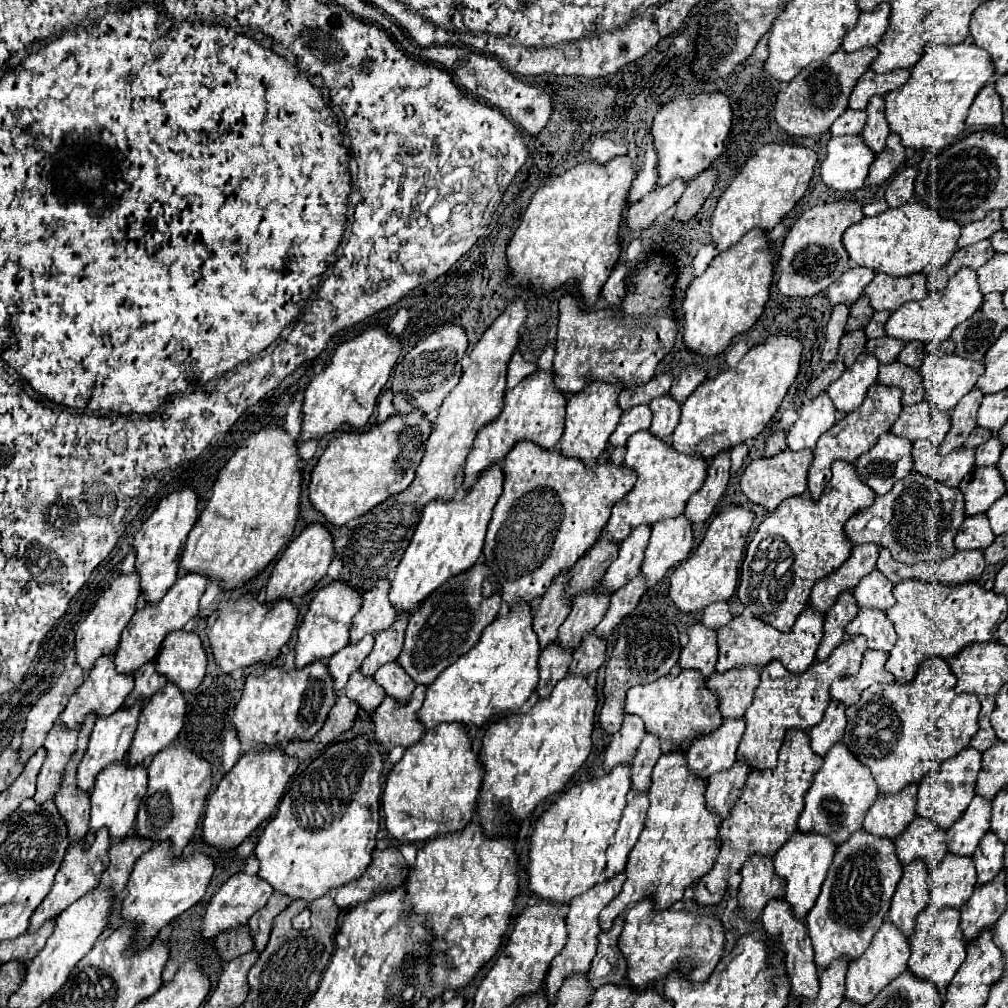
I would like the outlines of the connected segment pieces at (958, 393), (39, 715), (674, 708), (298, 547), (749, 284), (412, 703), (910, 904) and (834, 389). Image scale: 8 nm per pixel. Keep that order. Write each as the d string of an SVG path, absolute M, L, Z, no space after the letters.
M927 354L921 366L925 396L939 412L951 410L983 374L983 362L965 360L957 354L935 358Z
M79 664L65 668L65 672L57 678L55 686L49 692L45 692L31 706L27 724L23 730L23 742L21 742L21 760L23 762L27 762L33 756L33 752L43 746L47 732L59 718L59 712L63 712L63 708L67 706L75 688L81 686L83 678L85 678L85 672L83 672L83 668L79 668Z
M679 670L677 676L667 674L647 686L633 686L627 692L625 712L641 716L647 732L657 734L659 738L669 738L673 748L683 748L685 740L713 732L723 722L719 704L715 704L715 692L707 692L707 678L703 678L699 670Z
M313 522L307 524L305 530L289 542L289 546L283 550L281 558L275 562L273 572L269 576L267 584L267 602L273 602L277 598L295 598L295 596L305 596L325 574L335 556L333 548L333 536L327 530L327 526Z
M753 228L739 240L713 258L709 268L693 280L685 292L683 316L685 316L685 336L683 342L689 350L715 356L723 352L729 342L749 330L769 300L769 288L773 282L773 252L767 240L767 232Z
M419 684L407 704L395 704L395 700L387 696L373 712L375 740L381 742L385 748L391 748L391 744L401 744L405 748L415 744L425 732L423 724L419 724L417 718L417 712L425 700L425 692L427 686Z
M911 864L911 868L903 870L903 878L895 890L889 908L889 920L909 936L915 926L915 916L929 902L929 890L925 886L927 868L923 864Z
M863 352L859 360L853 364L853 368L847 368L839 380L835 380L829 386L829 396L835 404L835 408L841 414L853 412L859 408L865 400L865 392L871 384L877 382L877 372L879 372L879 360L875 356Z

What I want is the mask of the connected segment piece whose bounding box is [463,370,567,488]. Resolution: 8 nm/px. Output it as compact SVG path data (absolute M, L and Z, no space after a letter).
M535 370L533 374L523 378L521 384L517 384L515 388L509 388L505 392L505 406L497 416L497 420L485 424L475 438L473 450L465 462L463 486L469 488L477 480L479 472L503 460L517 440L531 440L543 448L555 448L565 428L565 402L567 402L567 394L555 390L553 370Z

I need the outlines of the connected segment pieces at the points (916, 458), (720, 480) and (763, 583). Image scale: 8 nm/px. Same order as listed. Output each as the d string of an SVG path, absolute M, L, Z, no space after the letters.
M927 439L913 441L912 458L917 472L947 486L959 486L963 476L975 466L975 450L963 446L942 458Z
M721 452L715 460L711 460L705 484L701 486L699 492L695 492L695 496L691 496L685 508L685 514L691 520L691 524L705 522L713 514L729 482L729 470L731 470L731 452Z
M837 460L831 470L833 478L819 500L801 496L783 500L759 524L745 552L737 596L753 616L781 632L791 630L795 618L805 610L815 580L835 572L849 558L851 544L843 536L845 522L875 500L875 492L859 480L851 462Z

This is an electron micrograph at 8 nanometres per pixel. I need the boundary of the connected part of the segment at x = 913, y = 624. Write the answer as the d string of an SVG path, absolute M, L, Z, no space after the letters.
M901 580L893 588L893 596L897 602L887 612L887 618L895 624L897 642L889 652L885 668L901 682L913 680L925 656L949 658L971 642L993 640L1007 616L1007 600L993 590L985 590L979 582L949 586L925 580Z

